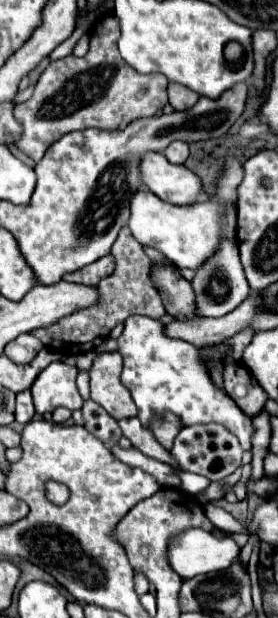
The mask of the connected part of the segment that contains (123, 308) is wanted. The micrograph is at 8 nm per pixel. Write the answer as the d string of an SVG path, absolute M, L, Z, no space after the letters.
M124 226L124 230L120 230L120 236L112 246L112 254L116 258L116 270L112 272L112 276L104 278L104 282L98 284L100 302L90 308L80 310L78 314L70 314L70 316L62 318L54 326L34 330L32 334L36 338L40 338L44 342L44 346L52 346L66 356L68 354L84 354L84 352L94 350L102 340L108 338L110 330L116 324L124 322L132 314L144 314L144 316L150 316L156 320L160 320L166 314L160 294L156 292L156 288L150 282L152 260L144 254L140 242L136 242L136 238L132 236L132 232L126 226Z

